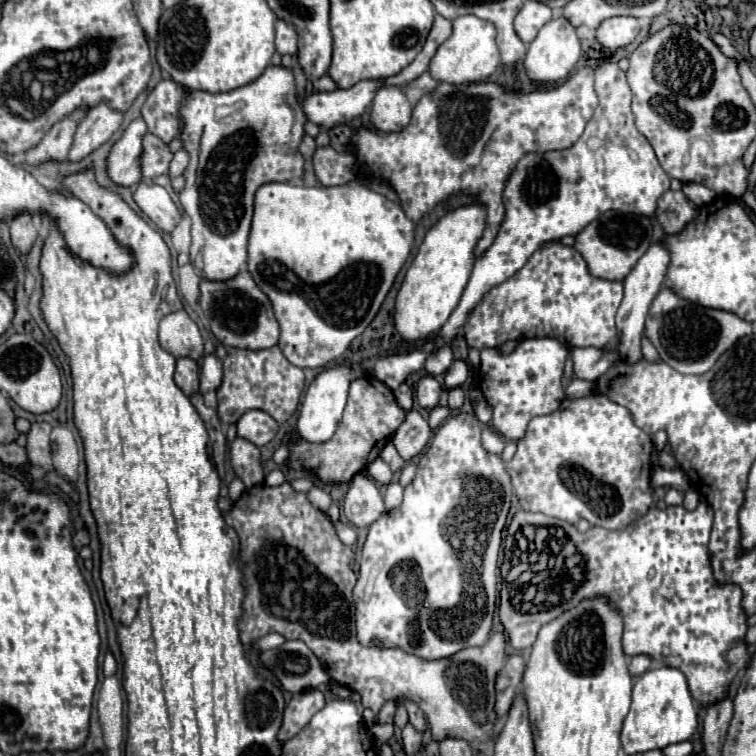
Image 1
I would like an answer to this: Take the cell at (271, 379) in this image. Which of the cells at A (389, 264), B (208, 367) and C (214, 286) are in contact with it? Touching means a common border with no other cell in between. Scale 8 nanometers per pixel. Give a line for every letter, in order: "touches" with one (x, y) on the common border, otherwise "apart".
A: touches (288, 359)
B: touches (222, 376)
C: touches (251, 349)

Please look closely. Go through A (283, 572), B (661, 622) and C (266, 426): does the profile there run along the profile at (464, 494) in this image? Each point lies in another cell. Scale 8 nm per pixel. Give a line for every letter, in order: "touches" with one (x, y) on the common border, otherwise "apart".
A: touches (398, 646)
B: touches (498, 597)
C: apart

